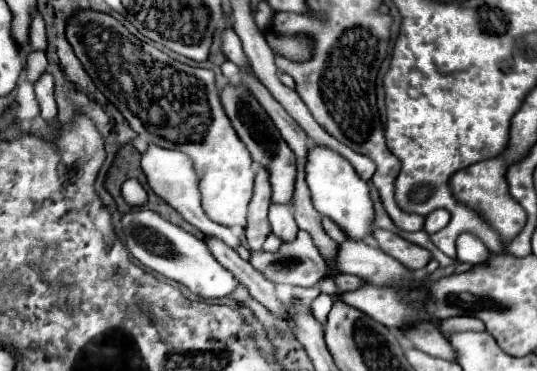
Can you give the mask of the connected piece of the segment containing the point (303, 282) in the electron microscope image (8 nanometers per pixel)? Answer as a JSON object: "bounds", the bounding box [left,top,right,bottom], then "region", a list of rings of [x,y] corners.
{"bounds":[250,231,326,287],"region":[[[300,231],[294,243],[282,243],[278,253],[252,253],[250,263],[274,283],[312,287],[326,271],[324,259],[310,235]]]}

